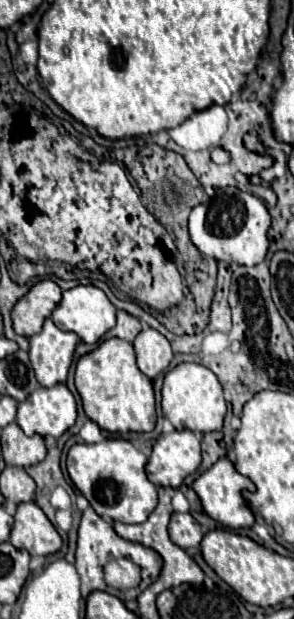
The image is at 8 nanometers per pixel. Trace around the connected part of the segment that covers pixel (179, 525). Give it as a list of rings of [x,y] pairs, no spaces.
[[[172,514],[170,526],[168,526],[170,538],[180,548],[198,548],[202,542],[202,530],[200,524],[190,514]]]

